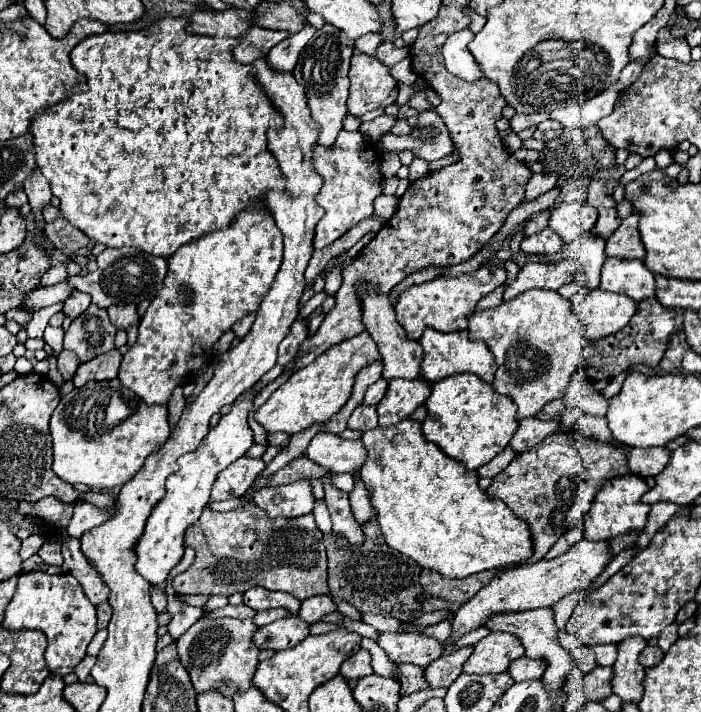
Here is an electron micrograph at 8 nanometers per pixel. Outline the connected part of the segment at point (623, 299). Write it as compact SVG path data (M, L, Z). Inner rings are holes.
M603 289L587 291L571 299L571 311L581 319L585 337L589 341L607 337L629 323L637 311L637 301L623 293L609 293Z

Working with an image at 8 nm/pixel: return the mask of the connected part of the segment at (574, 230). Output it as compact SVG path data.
M559 203L551 209L549 227L561 235L563 243L571 243L595 227L597 211L589 203Z

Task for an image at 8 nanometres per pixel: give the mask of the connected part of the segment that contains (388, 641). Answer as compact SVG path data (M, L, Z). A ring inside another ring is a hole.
M379 633L377 645L387 651L389 661L413 663L423 669L443 655L441 643L421 633Z

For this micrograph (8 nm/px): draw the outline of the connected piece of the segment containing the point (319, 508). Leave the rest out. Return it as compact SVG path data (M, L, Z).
M321 499L321 501L315 503L313 515L315 515L317 527L319 527L323 533L327 533L327 531L331 529L331 519L329 519L329 511L327 511L327 505L325 505L325 499Z

